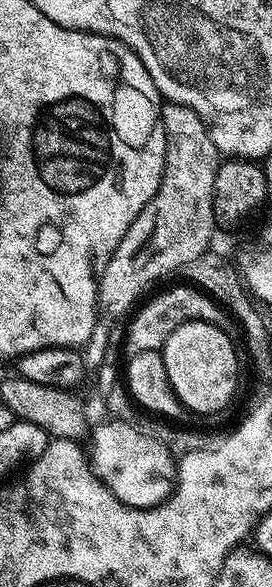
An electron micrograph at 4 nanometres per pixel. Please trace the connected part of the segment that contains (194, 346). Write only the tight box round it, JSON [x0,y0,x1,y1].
[160,321,237,415]

